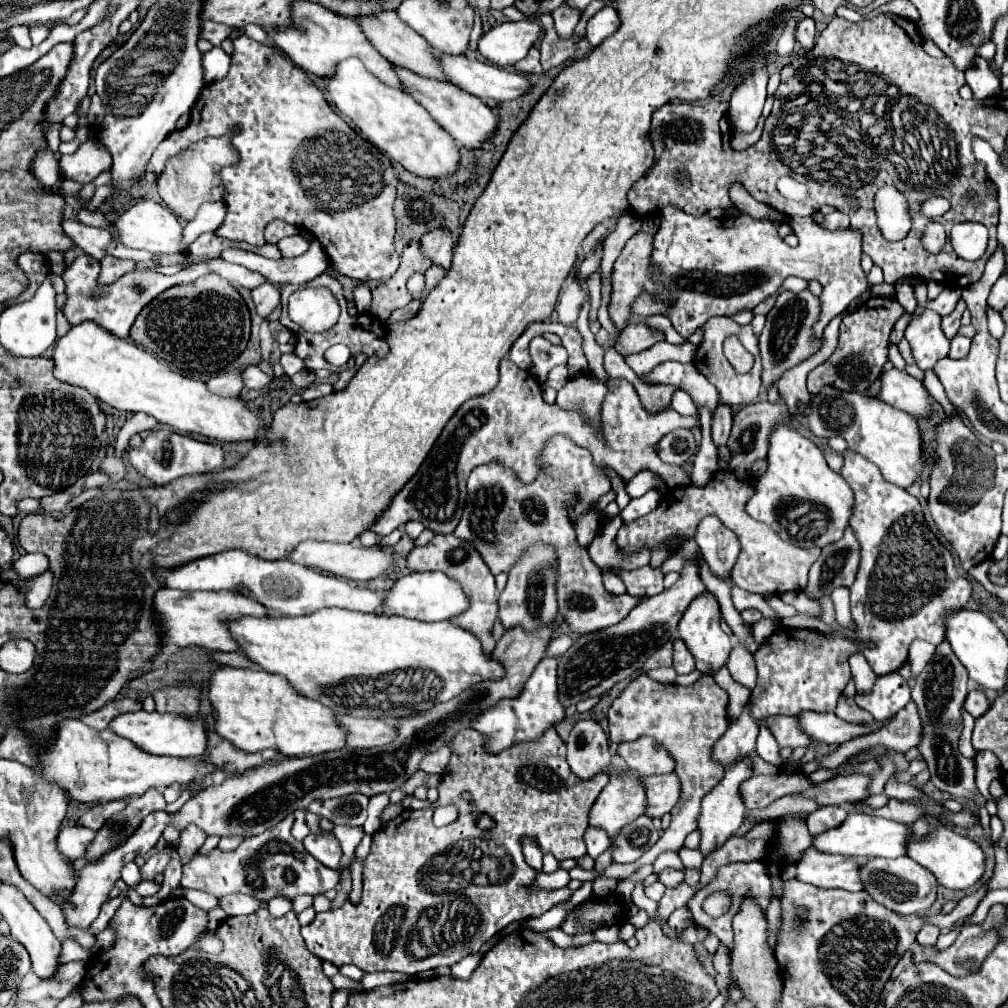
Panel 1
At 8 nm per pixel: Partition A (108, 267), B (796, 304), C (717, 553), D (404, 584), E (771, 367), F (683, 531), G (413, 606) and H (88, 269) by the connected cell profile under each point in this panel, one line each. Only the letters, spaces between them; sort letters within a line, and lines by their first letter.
A
B E
C
D G
F
H

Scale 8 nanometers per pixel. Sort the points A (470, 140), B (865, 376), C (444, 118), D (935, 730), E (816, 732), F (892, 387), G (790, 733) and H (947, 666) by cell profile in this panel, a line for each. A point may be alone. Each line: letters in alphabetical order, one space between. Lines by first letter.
A C
B
D H
E
F
G

